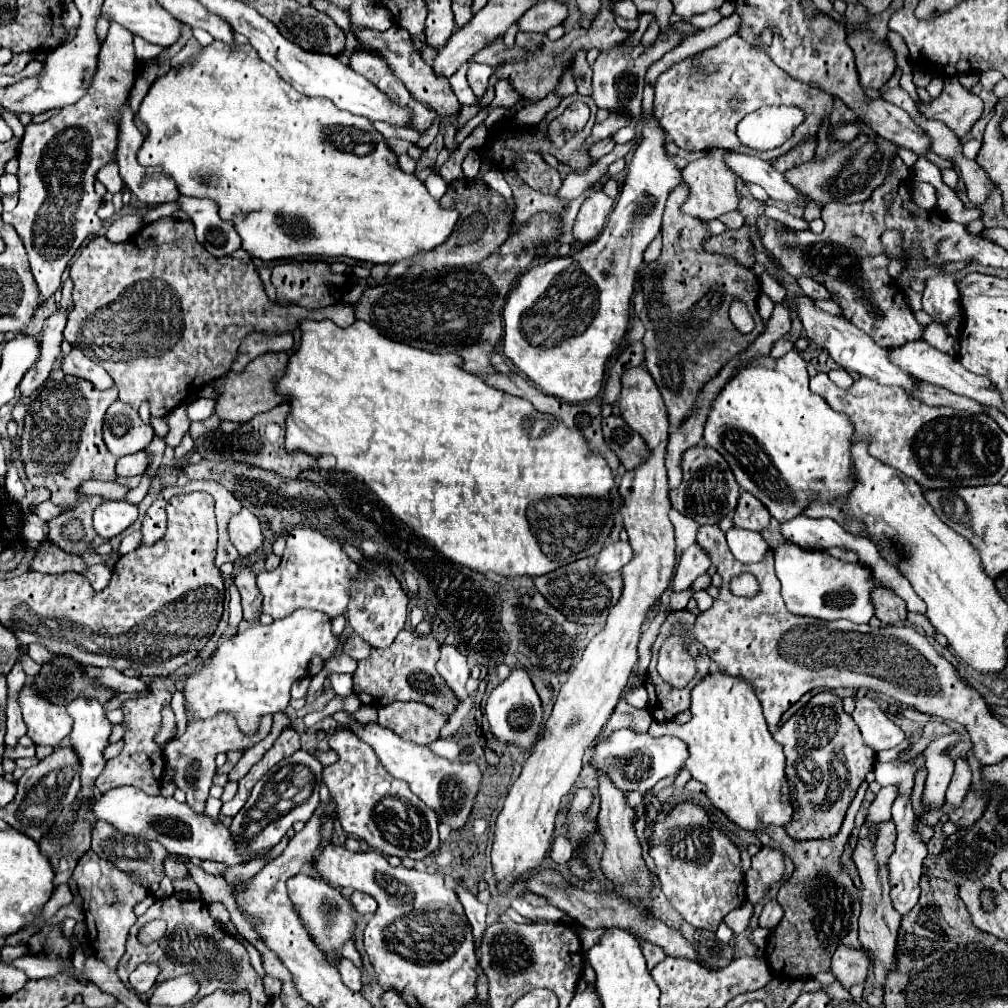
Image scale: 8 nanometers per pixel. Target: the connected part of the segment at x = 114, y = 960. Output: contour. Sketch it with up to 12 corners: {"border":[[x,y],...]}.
{"border":[[81,856],[71,878],[89,944],[111,970],[125,954],[133,906],[149,890],[135,876]]}

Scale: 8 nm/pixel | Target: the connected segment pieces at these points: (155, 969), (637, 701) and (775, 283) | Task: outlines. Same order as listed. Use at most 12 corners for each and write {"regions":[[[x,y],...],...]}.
{"regions":[[[143,962],[131,972],[135,992],[149,992],[161,968]],[[644,686],[623,696],[635,708],[647,708],[649,699]],[[767,272],[760,277],[761,292],[774,303],[785,300],[786,286]]]}

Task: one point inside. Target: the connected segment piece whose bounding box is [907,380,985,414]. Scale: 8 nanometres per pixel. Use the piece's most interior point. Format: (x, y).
(927, 393)

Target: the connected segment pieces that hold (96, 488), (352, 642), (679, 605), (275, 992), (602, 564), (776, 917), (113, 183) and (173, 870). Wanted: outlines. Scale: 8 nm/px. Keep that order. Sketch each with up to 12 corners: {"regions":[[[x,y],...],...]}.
{"regions":[[[85,482],[85,494],[123,500],[129,488],[119,482]],[[351,634],[343,644],[343,652],[355,660],[365,660],[371,646]],[[691,590],[685,594],[673,594],[669,600],[671,610],[683,610],[691,596]],[[267,976],[265,994],[277,998],[283,988],[281,980]],[[629,542],[603,546],[597,572],[619,572],[631,560]],[[773,898],[765,904],[759,926],[773,930],[783,918],[781,906]],[[115,162],[103,166],[97,179],[111,194],[123,190]],[[175,856],[165,860],[165,874],[171,880],[187,880],[189,872]]]}

